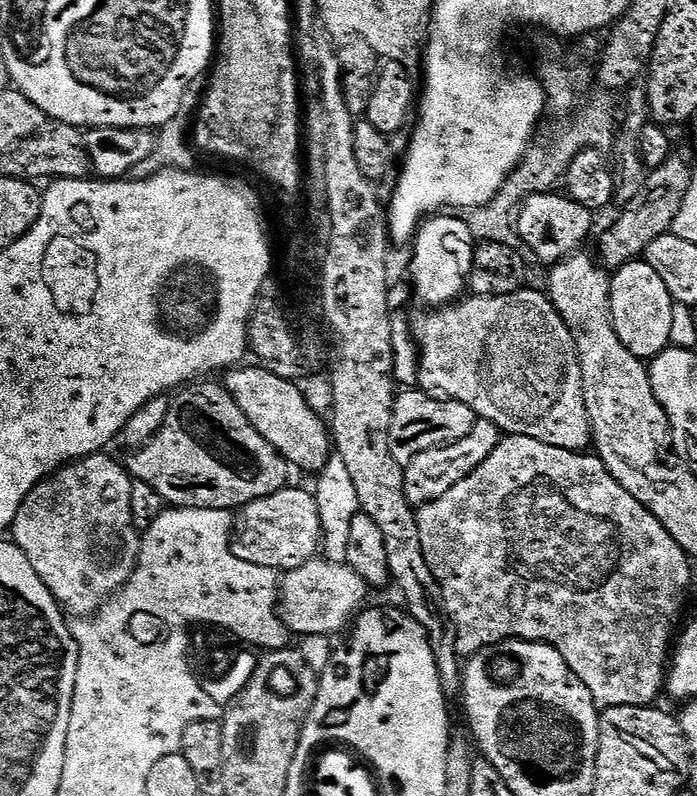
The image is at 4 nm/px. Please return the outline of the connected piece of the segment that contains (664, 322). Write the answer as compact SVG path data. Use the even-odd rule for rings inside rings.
M642 258L631 260L611 273L610 310L612 325L626 350L645 362L651 362L659 352L671 345L670 318L673 299L666 282L658 278L658 270Z

